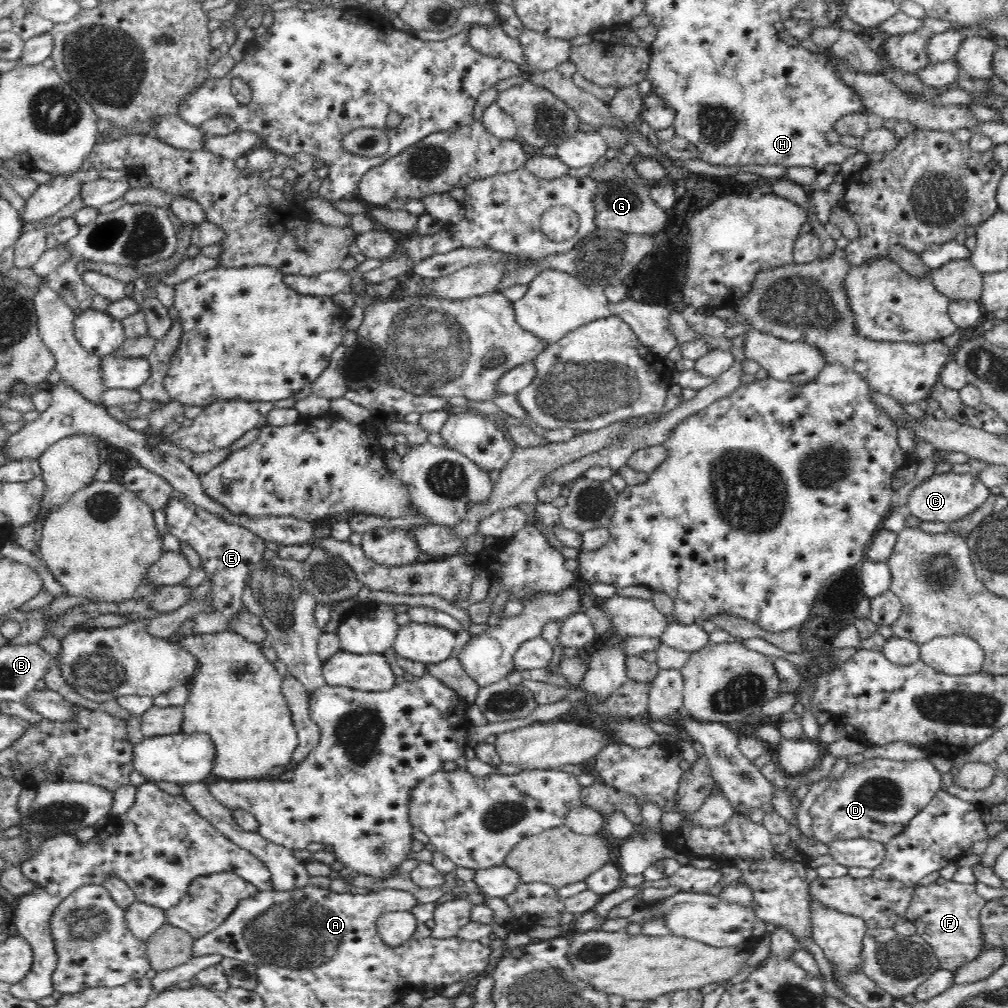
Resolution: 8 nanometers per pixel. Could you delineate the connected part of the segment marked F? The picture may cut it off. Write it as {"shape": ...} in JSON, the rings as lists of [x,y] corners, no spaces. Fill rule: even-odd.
{"shape":[[[953,880],[946,881],[943,885],[935,882],[927,885],[917,885],[907,910],[906,919],[915,922],[921,927],[921,937],[932,945],[936,956],[939,958],[941,968],[956,972],[961,966],[974,960],[984,950],[985,942],[979,914],[985,902],[984,898],[976,893],[975,884],[963,884]]]}

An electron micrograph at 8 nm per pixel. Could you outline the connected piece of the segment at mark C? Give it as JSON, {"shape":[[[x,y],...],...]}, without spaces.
{"shape":[[[952,471],[946,473],[934,473],[926,478],[918,486],[913,488],[908,495],[906,511],[924,522],[956,522],[967,514],[974,512],[978,506],[982,506],[991,495],[990,491],[977,477],[976,472],[958,474]]]}

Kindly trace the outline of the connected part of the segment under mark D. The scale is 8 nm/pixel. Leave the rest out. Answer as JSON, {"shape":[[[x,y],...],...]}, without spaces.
{"shape":[[[865,758],[863,762],[850,764],[844,776],[832,782],[809,808],[815,838],[827,845],[837,840],[850,839],[868,839],[886,844],[893,836],[900,834],[910,820],[926,808],[936,793],[943,788],[941,774],[929,758],[922,760]]]}

